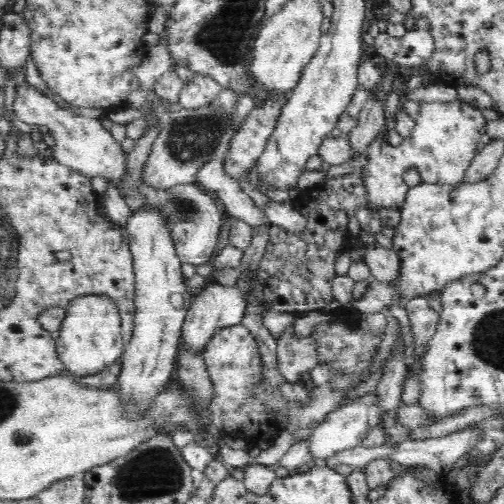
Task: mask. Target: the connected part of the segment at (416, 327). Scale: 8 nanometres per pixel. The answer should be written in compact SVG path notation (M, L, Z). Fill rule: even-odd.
M426 296L409 299L404 304L404 307L409 317L415 340L415 361L410 366L412 368L412 366L419 364L419 358L423 356L424 345L436 333L440 315L430 307Z

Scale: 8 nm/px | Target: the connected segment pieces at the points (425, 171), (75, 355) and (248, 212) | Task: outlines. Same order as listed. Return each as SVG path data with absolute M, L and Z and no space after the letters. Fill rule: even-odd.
M463 100L422 101L420 113L416 116L415 126L411 130L409 138L404 139L399 146L394 148L394 146L387 144L384 136L377 136L367 147L367 163L362 168L362 171L363 176L365 176L364 184L369 204L373 206L395 206L395 208L401 208L405 191L402 174L406 170L415 169L421 176L422 183L457 185L464 182L466 171L477 154L476 150L480 150L480 148L476 148L476 144L482 144L486 140L486 123L487 120L482 115L482 112Z
M86 295L74 299L65 309L67 315L55 344L59 360L72 377L79 380L98 375L123 357L126 343L121 334L120 315L112 300L104 295Z
M212 158L206 164L202 162L202 168L196 175L197 182L200 182L204 188L216 192L223 213L227 216L246 222L252 230L258 227L266 227L269 230L272 226L269 218L236 183L236 179L226 174L222 162L223 160L212 160Z

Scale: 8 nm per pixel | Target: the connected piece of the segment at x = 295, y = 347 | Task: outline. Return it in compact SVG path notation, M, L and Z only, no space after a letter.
M286 330L277 342L277 368L286 382L301 383L303 376L318 364L315 346L311 338L297 338L294 330Z

